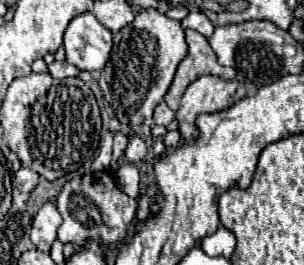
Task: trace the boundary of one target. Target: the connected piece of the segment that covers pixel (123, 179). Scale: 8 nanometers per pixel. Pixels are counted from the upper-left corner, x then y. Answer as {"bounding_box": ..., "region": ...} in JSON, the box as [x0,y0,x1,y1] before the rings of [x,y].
{"bounding_box":[115,162,139,198],"region":[[[131,162],[121,164],[115,172],[115,182],[127,196],[131,196],[131,198],[139,196],[139,170],[135,164],[131,164]]]}

